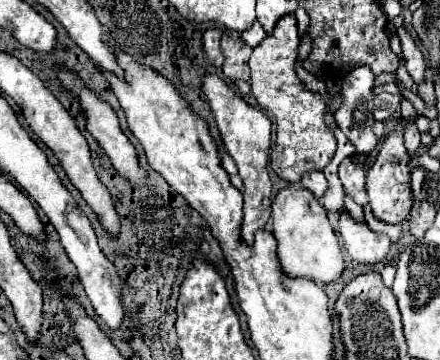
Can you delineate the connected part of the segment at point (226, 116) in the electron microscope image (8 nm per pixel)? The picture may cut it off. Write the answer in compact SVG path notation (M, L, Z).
M206 75L202 79L202 91L208 97L208 103L212 107L216 125L222 133L226 151L232 155L232 159L238 165L240 177L244 181L244 223L242 223L242 237L246 243L254 241L254 233L262 229L270 217L270 177L268 177L268 151L270 151L270 133L272 123L264 111L256 111L250 107L222 77L218 75Z

